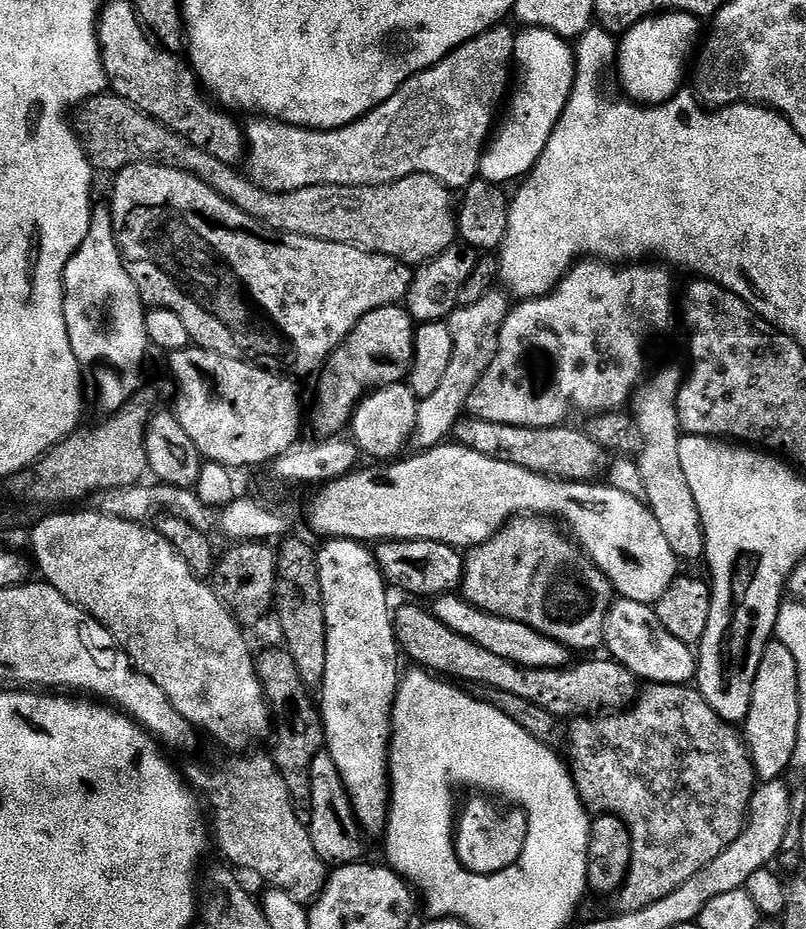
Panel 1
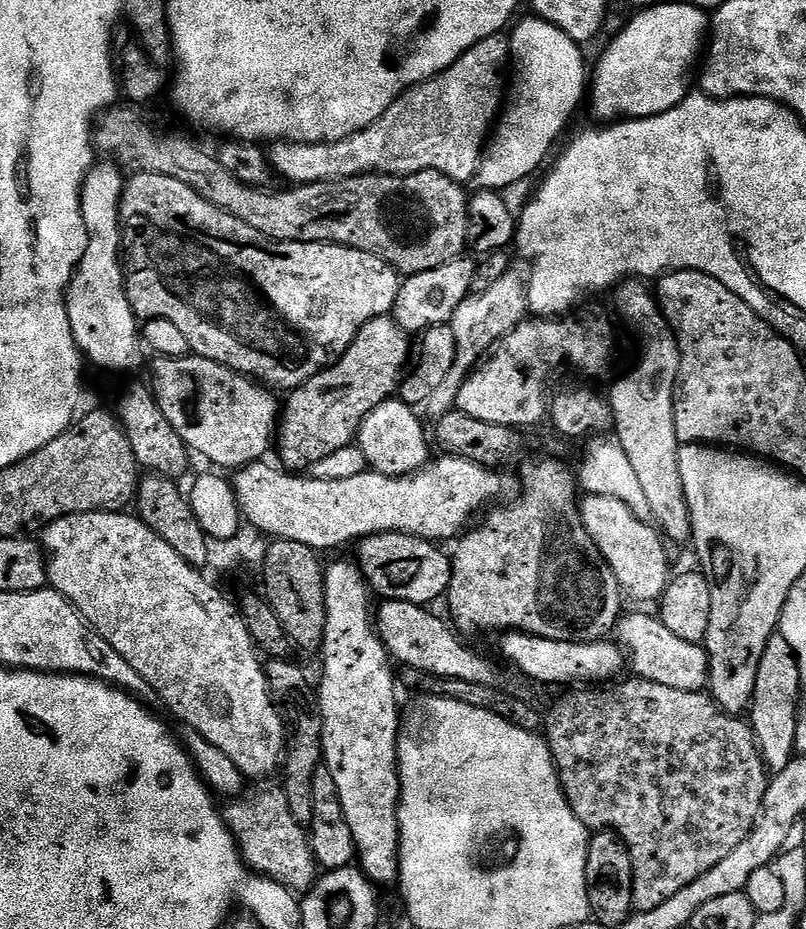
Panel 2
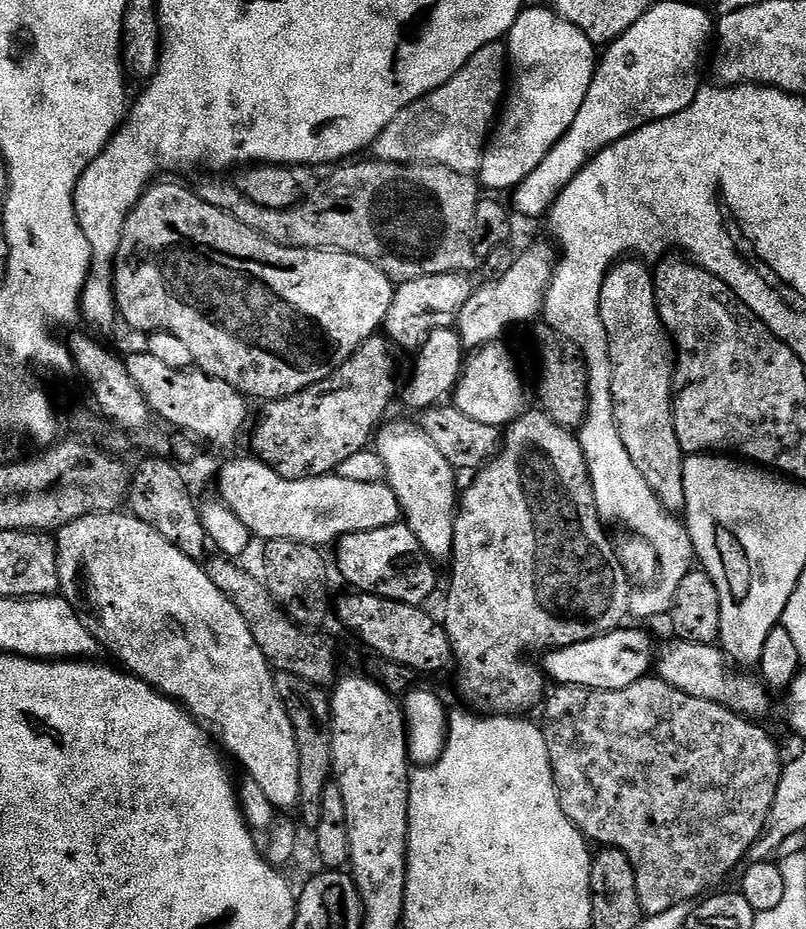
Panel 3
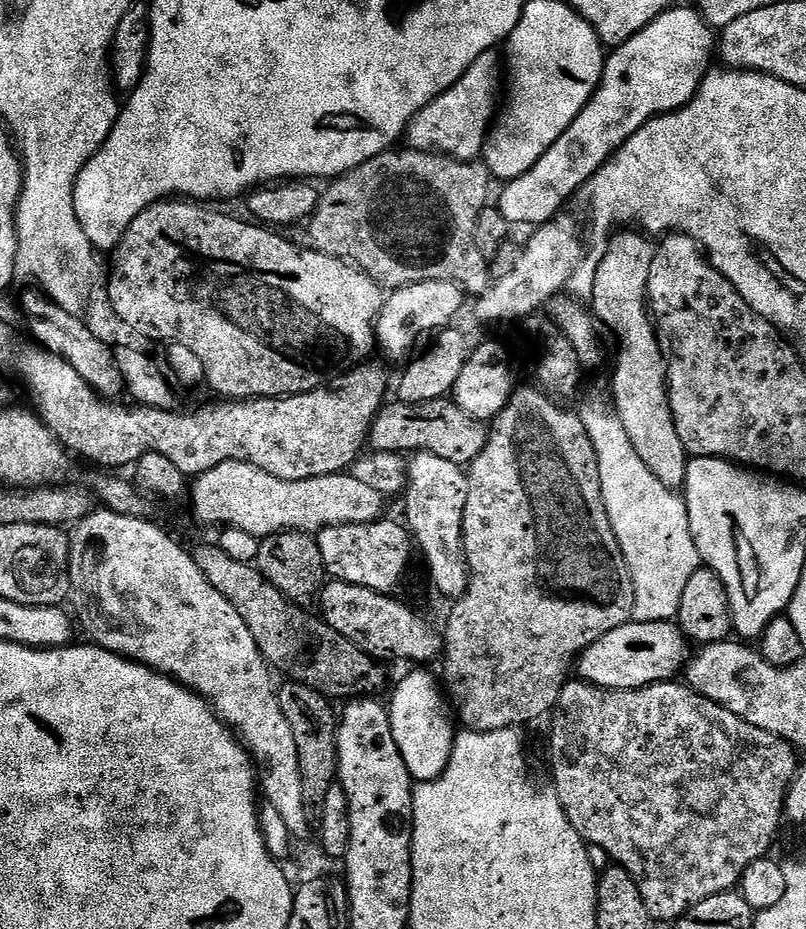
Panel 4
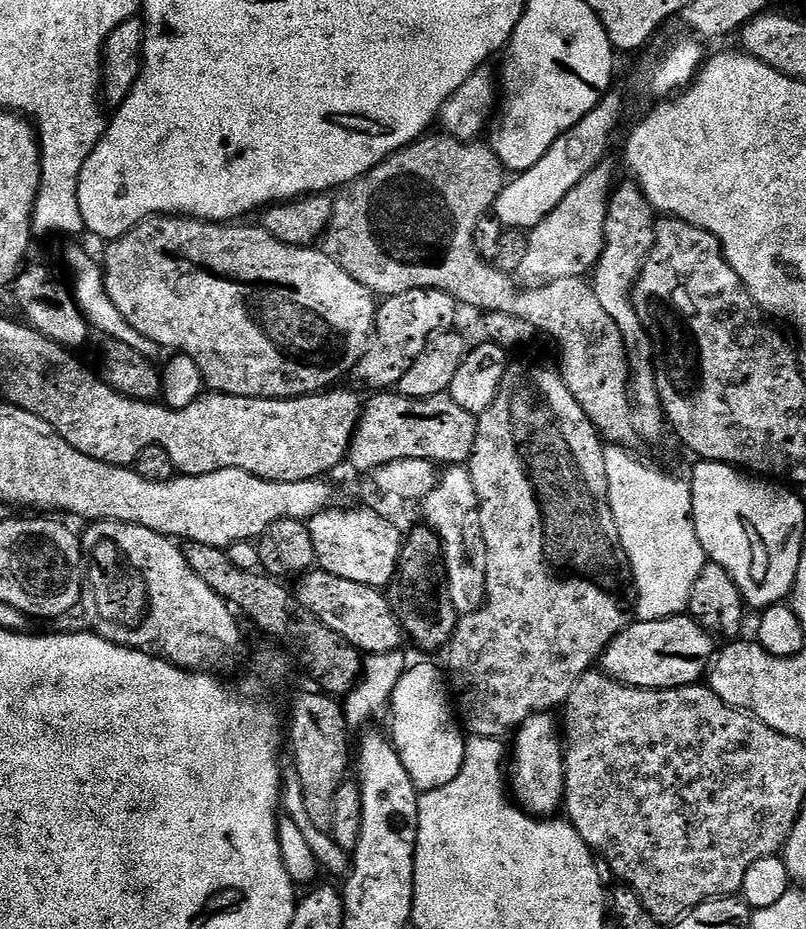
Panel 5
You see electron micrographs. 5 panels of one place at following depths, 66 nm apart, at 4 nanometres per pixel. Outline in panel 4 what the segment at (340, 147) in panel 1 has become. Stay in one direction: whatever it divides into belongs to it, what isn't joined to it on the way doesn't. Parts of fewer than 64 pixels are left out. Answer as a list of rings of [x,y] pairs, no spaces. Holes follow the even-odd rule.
[[[493,50],[476,59],[466,74],[462,74],[462,78],[450,86],[450,90],[434,98],[430,106],[423,108],[408,123],[407,147],[418,152],[439,152],[442,156],[452,156],[465,162],[475,161],[483,153],[484,143],[488,141],[501,96],[502,56],[499,51]]]

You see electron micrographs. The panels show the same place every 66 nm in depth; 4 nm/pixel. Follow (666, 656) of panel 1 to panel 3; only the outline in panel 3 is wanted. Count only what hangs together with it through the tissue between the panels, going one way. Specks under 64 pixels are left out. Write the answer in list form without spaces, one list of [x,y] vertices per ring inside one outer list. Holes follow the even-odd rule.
[[[679,638],[673,641],[673,644],[666,645],[661,652],[659,649],[658,659],[654,664],[654,672],[659,679],[682,690],[682,694],[690,694],[690,698],[706,698],[706,702],[720,704],[723,708],[729,708],[731,712],[736,712],[745,718],[760,718],[756,716],[762,715],[767,710],[770,689],[759,675],[748,670],[737,670],[731,663],[726,662],[723,651],[716,644],[691,644]]]

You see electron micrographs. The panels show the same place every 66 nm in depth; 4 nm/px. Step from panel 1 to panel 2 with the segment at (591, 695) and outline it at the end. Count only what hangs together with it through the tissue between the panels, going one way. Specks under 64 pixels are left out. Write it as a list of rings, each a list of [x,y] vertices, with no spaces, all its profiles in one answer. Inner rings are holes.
[[[384,600],[375,609],[374,619],[384,644],[388,648],[388,655],[397,665],[404,668],[422,670],[431,676],[441,676],[442,678],[462,678],[462,682],[474,682],[478,686],[490,686],[491,688],[504,688],[504,672],[500,668],[495,668],[484,656],[479,656],[476,652],[471,652],[463,644],[461,633],[447,619],[435,616],[432,610],[425,605],[414,602],[402,602],[401,600]]]

